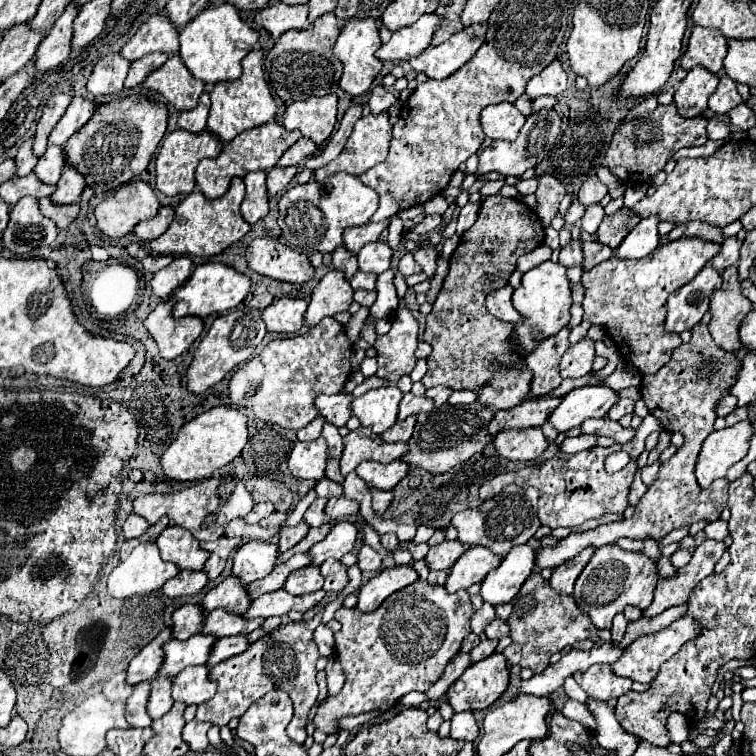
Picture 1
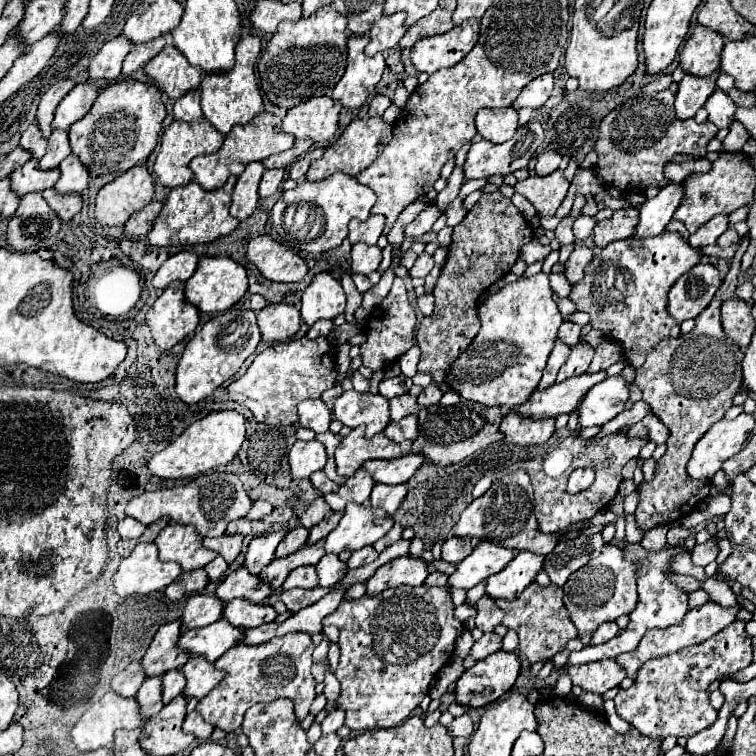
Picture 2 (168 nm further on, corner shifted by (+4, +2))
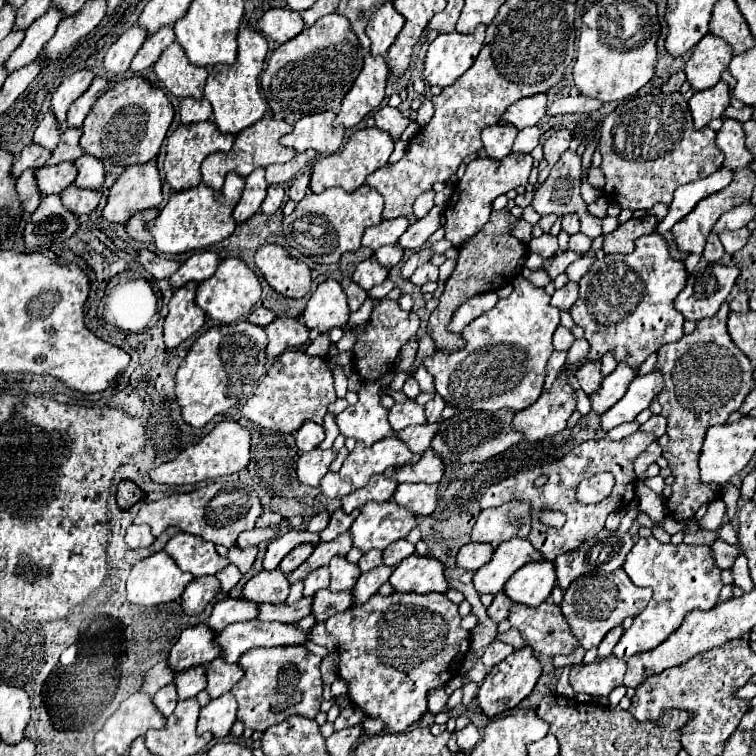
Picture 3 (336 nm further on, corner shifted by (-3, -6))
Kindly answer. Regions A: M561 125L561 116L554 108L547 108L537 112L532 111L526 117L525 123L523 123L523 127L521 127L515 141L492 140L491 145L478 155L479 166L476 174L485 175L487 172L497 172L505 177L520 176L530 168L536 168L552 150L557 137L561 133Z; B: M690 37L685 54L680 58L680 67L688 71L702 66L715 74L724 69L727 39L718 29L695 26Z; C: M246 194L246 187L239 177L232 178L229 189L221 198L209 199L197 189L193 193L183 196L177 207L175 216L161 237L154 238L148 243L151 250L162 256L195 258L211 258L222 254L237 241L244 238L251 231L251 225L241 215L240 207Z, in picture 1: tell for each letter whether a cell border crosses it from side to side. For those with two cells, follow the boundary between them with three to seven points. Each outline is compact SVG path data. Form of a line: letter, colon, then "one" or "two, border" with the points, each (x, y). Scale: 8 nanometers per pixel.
A: one
B: one
C: one

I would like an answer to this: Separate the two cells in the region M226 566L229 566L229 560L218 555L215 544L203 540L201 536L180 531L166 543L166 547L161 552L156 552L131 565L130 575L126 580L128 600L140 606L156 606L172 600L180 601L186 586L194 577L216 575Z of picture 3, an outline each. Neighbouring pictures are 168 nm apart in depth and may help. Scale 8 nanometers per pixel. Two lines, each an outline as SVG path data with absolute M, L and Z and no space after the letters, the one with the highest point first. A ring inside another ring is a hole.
M178 532L166 543L164 551L182 572L189 572L195 578L216 575L229 566L228 558L218 555L215 544L186 532Z
M162 549L152 556L131 565L126 580L128 600L140 606L156 606L182 597L186 586L194 579L182 572L167 552Z

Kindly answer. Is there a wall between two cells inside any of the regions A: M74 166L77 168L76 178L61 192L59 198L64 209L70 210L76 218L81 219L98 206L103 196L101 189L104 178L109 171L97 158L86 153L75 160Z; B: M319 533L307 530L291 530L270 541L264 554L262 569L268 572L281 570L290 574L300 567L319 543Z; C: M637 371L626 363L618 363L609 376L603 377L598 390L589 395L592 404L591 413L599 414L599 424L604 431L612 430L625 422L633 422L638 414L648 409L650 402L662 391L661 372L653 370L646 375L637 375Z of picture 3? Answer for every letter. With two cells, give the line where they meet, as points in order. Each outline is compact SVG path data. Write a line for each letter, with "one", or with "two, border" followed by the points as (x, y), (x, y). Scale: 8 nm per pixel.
A: two, border (73, 183), (82, 188), (100, 190)
B: two, border (314, 545), (309, 542), (299, 543), (279, 562), (279, 568)
C: two, border (636, 374), (627, 385), (623, 396), (599, 415)

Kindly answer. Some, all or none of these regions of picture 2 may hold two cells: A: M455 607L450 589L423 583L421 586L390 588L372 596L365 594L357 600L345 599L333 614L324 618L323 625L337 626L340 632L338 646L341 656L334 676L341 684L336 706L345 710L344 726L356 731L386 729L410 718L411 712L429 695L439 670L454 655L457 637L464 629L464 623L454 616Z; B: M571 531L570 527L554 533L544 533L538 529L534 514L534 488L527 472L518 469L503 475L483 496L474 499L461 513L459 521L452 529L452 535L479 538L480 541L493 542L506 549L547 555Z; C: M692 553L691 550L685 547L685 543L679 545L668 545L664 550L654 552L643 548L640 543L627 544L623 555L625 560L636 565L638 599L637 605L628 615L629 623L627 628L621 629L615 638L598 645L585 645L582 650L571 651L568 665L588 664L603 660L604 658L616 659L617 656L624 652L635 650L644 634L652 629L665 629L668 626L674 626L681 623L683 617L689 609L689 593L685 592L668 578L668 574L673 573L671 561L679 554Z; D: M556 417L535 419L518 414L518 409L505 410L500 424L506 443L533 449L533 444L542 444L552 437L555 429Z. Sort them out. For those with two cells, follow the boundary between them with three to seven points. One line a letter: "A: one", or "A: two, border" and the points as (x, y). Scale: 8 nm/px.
A: one
B: one
C: one
D: one

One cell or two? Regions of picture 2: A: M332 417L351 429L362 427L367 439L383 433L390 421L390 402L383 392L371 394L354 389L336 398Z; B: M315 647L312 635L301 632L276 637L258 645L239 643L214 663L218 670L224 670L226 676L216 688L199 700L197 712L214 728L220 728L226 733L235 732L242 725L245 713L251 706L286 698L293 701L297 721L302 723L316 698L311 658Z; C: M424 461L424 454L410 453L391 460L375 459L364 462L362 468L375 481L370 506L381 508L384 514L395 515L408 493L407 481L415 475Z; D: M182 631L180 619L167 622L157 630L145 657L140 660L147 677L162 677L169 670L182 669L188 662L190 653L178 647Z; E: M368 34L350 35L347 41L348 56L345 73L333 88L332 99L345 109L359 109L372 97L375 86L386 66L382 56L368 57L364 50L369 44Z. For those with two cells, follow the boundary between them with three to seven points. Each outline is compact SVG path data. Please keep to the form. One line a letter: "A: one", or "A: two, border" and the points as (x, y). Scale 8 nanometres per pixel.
A: one
B: one
C: two, border (375, 483), (391, 484), (406, 483)
D: one
E: one

